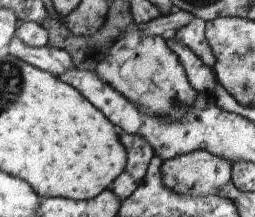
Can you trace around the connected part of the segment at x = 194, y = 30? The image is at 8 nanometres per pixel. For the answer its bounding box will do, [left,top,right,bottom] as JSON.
[173,17,216,70]

